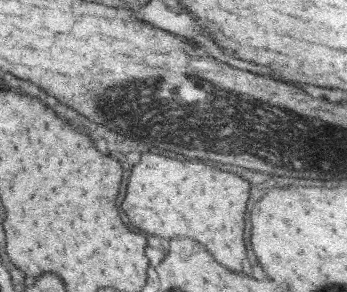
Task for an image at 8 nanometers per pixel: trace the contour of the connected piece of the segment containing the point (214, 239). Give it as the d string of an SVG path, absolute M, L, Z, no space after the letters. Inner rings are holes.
M142 155L140 163L132 167L126 197L122 201L122 211L128 215L130 223L138 229L160 235L160 237L188 237L198 243L202 243L218 263L228 267L230 271L242 271L242 261L246 259L246 247L244 247L244 217L250 197L250 183L242 177L222 171L216 167L216 163L190 163L190 161L178 161L168 159L162 155Z

